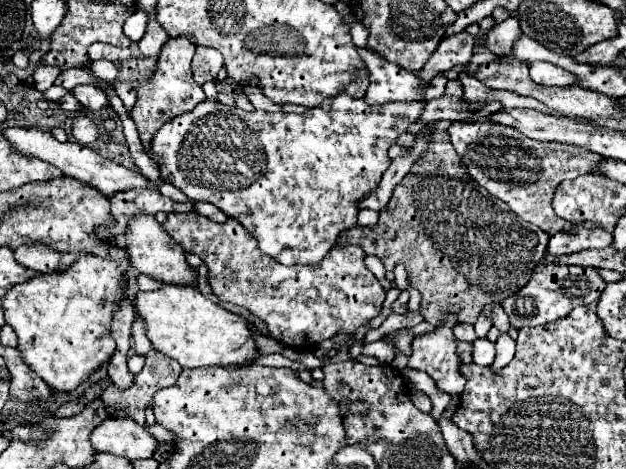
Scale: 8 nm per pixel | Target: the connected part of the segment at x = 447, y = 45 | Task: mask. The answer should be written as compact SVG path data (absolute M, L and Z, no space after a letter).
M460 32L456 36L442 40L438 50L420 70L420 76L426 82L430 82L440 70L450 70L454 66L466 66L472 58L472 48L474 48L474 36L468 32Z

